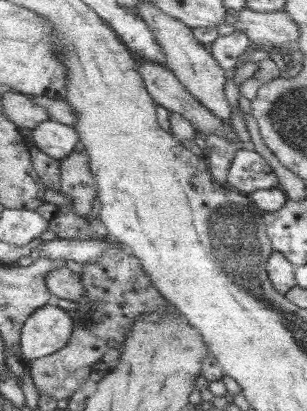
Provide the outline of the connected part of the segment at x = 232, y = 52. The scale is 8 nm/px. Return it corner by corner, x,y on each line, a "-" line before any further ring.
237,29
229,35
218,36
208,48
218,65
224,71
231,71
239,62
238,57
249,48
251,43
246,33

